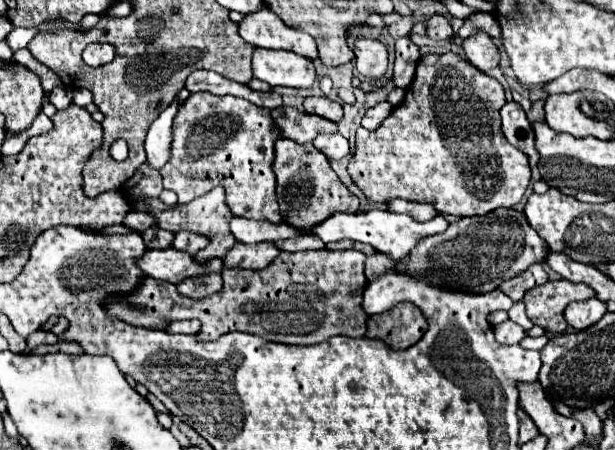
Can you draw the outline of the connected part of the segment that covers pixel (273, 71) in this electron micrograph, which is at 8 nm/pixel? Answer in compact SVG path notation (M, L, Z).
M258 48L252 56L252 72L254 78L264 80L270 86L312 88L318 80L312 60L290 50Z

